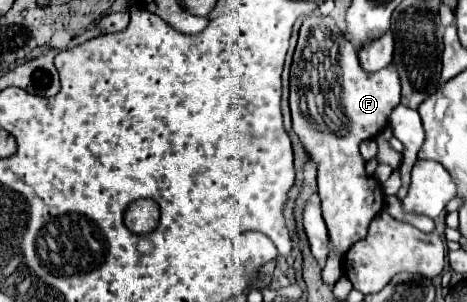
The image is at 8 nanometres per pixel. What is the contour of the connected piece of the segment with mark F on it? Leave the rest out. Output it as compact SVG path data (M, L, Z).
M307 16L299 30L299 42L293 54L291 64L291 116L293 116L293 130L301 138L303 148L317 164L317 184L319 184L319 198L323 208L323 220L329 230L329 256L345 254L355 242L367 236L369 222L381 212L383 208L383 190L381 184L365 174L365 160L359 154L359 144L365 138L375 138L387 124L391 110L399 104L401 84L393 64L387 68L367 74L359 60L357 52L339 32L331 18L323 16Z

